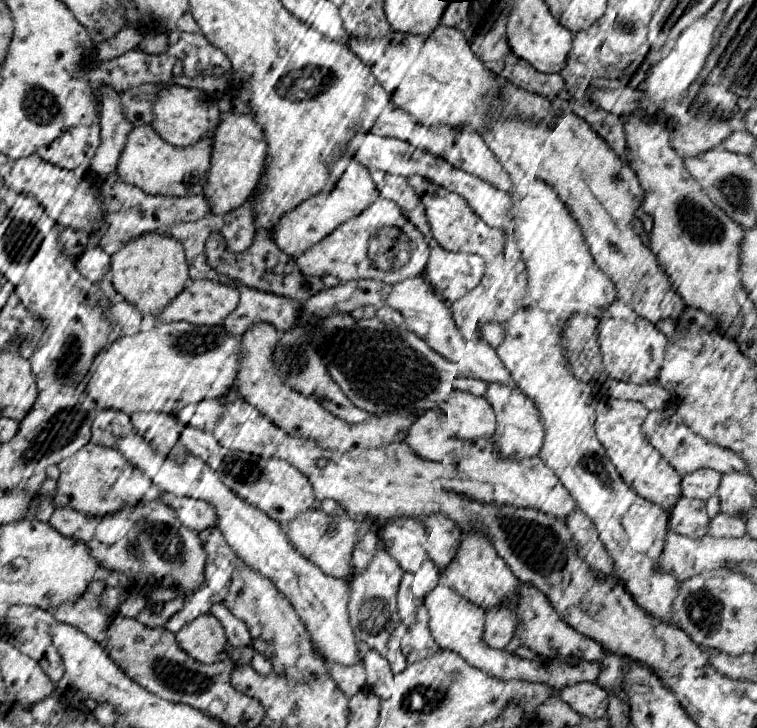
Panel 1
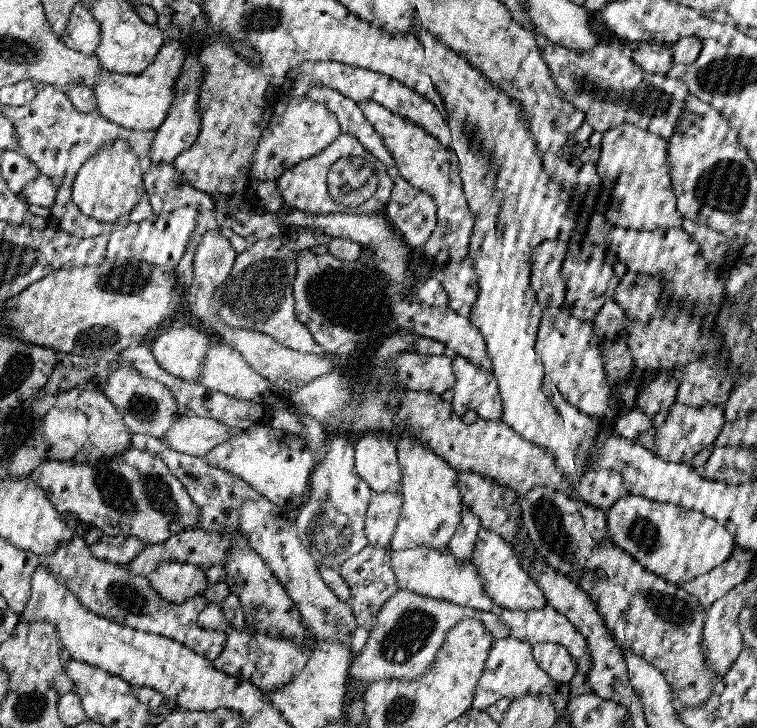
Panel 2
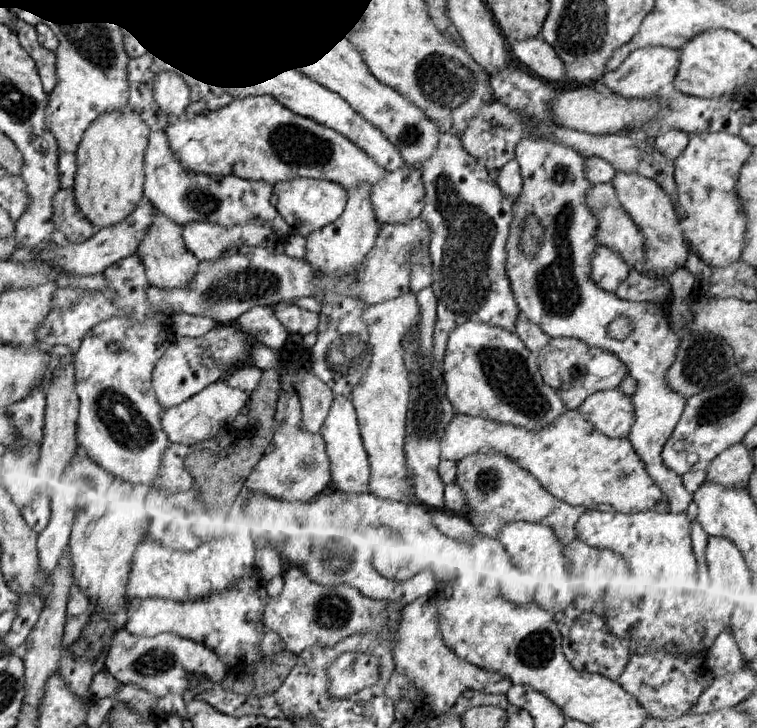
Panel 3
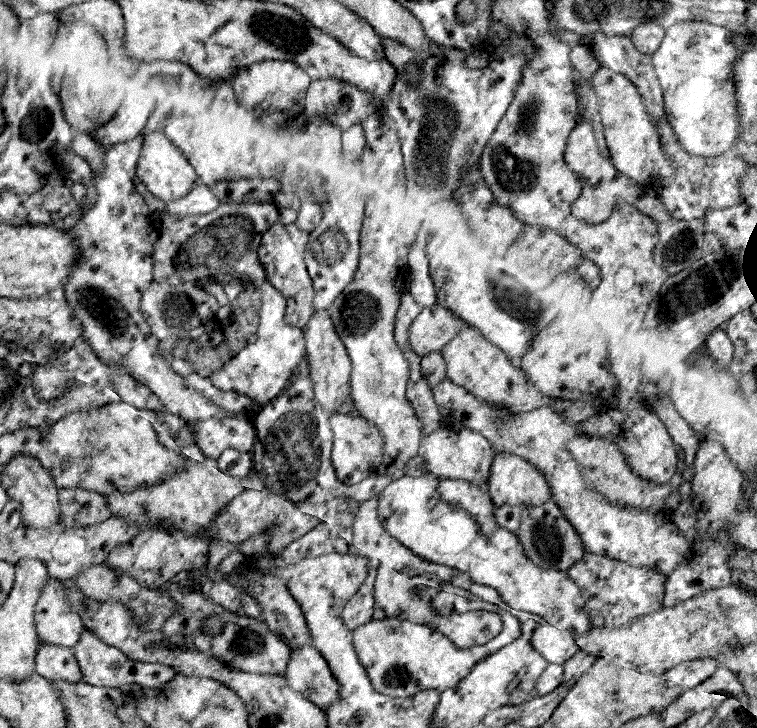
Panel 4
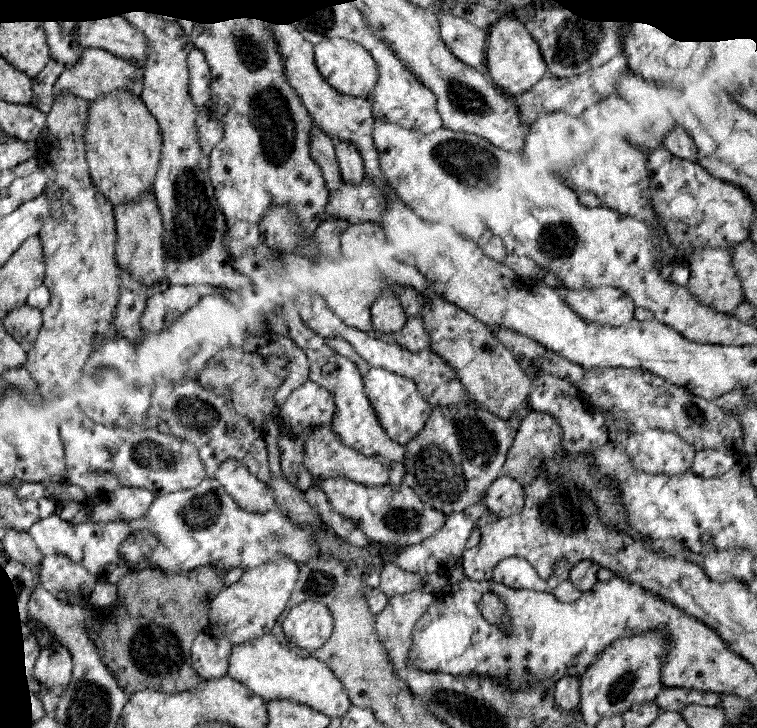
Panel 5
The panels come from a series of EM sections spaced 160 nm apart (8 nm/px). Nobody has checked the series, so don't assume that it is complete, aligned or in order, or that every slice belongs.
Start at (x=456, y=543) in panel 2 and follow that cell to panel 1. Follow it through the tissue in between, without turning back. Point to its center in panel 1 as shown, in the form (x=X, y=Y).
(x=500, y=629)

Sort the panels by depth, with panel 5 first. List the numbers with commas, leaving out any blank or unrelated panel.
5, 3, 4, 2, 1

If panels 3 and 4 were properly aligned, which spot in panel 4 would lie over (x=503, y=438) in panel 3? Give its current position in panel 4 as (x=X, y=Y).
(x=484, y=334)

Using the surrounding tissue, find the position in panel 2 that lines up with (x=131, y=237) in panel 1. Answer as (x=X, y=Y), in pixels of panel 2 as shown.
(x=92, y=171)

